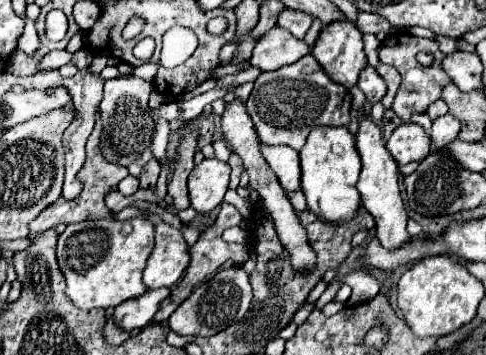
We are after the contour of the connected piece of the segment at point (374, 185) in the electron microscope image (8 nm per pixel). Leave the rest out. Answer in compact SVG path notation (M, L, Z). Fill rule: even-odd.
M361 108L357 112L357 118L359 118L359 130L355 134L355 146L357 146L357 152L359 152L361 162L363 162L357 190L361 194L363 208L375 218L375 236L379 238L383 248L393 250L393 248L399 248L401 244L405 244L409 240L409 234L405 230L407 210L403 206L403 198L401 198L401 192L397 186L399 168L397 168L397 162L393 160L393 156L389 154L389 150L385 148L381 128L369 118L365 108Z

